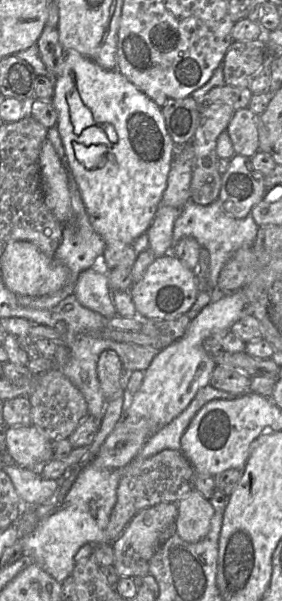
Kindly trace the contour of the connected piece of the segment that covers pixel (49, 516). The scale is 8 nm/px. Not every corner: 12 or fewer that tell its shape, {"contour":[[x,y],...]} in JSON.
{"contour":[[89,462],[56,505],[33,506],[24,555],[56,581],[106,543],[122,469]]}

